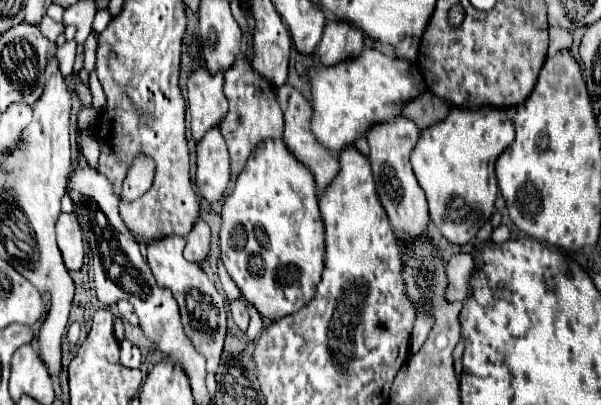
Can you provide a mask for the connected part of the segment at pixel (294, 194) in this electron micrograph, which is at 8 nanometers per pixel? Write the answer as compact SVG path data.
M282 138L264 140L260 148L250 154L244 170L238 174L236 186L222 206L220 250L226 272L238 284L246 300L252 302L264 318L280 320L288 314L298 312L314 298L326 256L324 224L320 218L316 184L310 176L310 170L292 158Z

